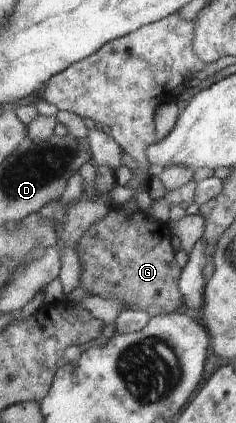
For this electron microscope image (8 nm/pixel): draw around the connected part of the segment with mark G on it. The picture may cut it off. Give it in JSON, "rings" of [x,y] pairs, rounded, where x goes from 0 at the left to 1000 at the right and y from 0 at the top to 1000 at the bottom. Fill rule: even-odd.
{"rings":[[[492,489],[398,525],[322,572],[347,615],[339,681],[381,697],[500,707],[530,733],[602,733],[636,752],[746,738],[771,714],[763,629],[720,582],[729,539],[585,492]]]}

